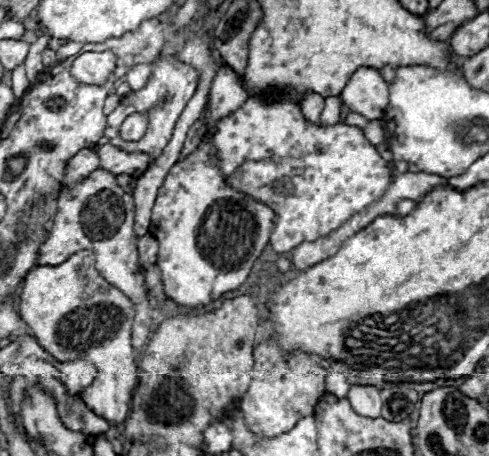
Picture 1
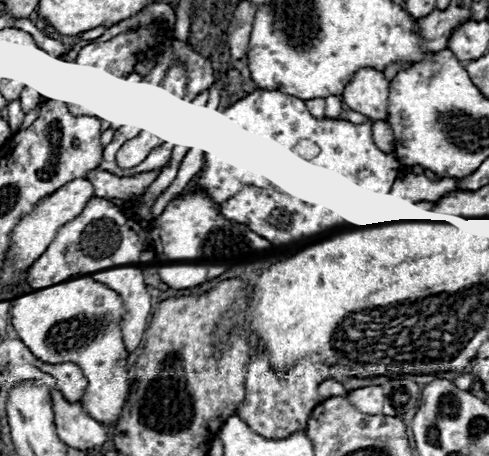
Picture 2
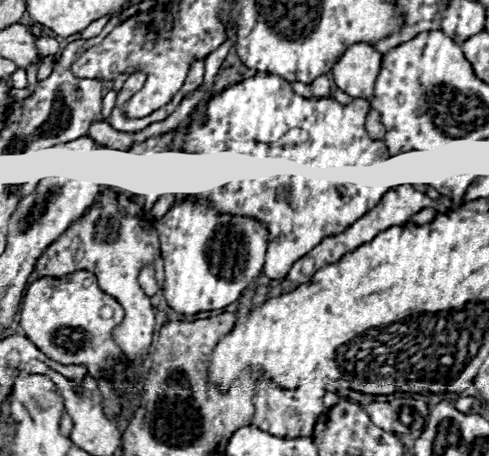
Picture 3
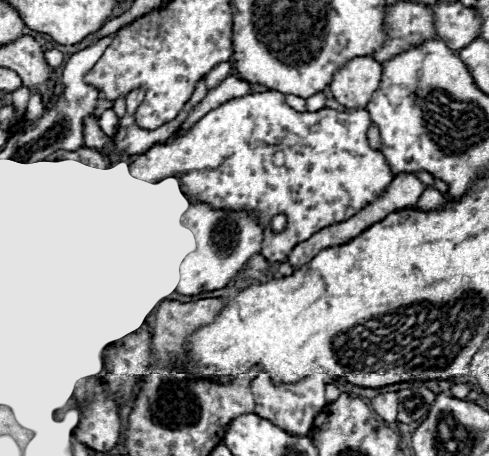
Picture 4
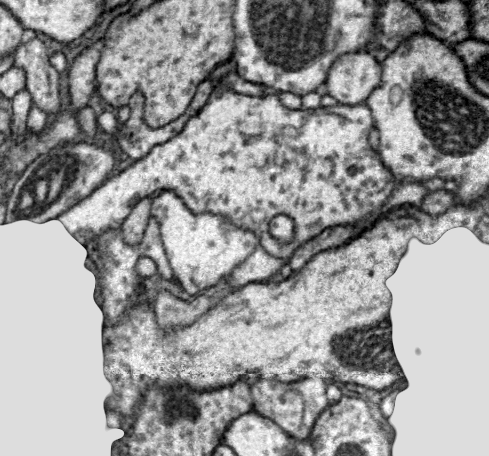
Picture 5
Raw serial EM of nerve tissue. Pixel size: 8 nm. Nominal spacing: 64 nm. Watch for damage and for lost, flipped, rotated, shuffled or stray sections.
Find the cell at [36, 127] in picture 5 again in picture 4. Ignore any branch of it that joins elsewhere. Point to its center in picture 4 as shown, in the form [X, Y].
[35, 108]

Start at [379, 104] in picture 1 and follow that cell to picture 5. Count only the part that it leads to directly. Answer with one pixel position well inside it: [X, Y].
[355, 76]

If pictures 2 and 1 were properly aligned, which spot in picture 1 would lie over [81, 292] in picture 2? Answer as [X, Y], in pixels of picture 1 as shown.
[87, 287]

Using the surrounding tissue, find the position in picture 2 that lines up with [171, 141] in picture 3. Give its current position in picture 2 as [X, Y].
[169, 186]

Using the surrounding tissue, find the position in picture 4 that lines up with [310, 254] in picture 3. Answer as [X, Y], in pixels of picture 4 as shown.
[309, 239]

